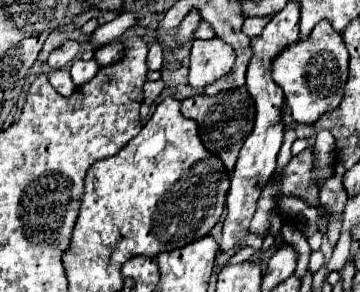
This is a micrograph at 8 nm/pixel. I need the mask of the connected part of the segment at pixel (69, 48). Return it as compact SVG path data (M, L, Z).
M64 41L58 49L54 49L54 51L50 53L48 65L54 67L54 69L64 67L66 63L70 63L70 61L78 55L78 51L80 51L82 45L84 45L84 43L80 43L80 41Z

